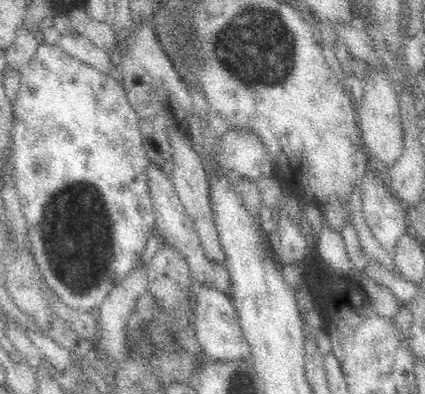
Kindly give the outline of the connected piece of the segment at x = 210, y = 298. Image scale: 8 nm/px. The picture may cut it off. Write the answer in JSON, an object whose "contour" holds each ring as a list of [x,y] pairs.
{"contour":[[[200,285],[197,288],[194,330],[205,361],[214,363],[248,359],[249,346],[244,340],[235,306],[227,296],[209,286]]]}

